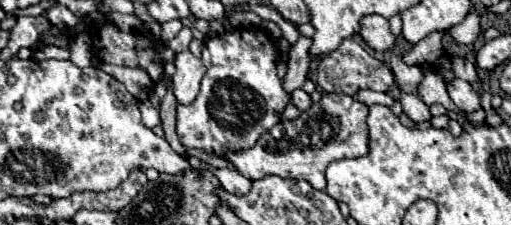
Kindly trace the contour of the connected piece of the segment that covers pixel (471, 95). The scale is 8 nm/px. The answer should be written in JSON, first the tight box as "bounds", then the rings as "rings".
{"bounds":[447,78,481,112],"rings":[[[453,78],[451,82],[447,82],[447,92],[449,92],[451,100],[455,102],[455,106],[463,112],[475,112],[477,108],[481,108],[479,106],[479,94],[465,80]]]}

